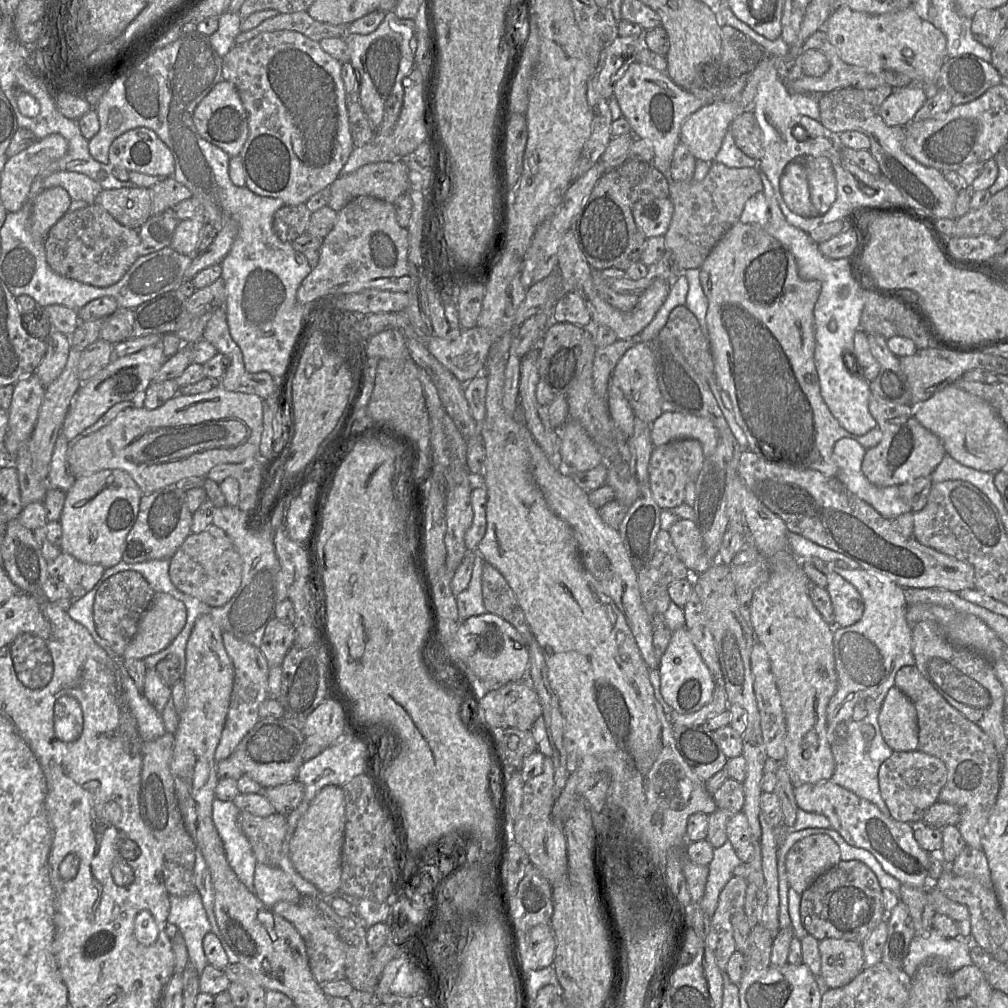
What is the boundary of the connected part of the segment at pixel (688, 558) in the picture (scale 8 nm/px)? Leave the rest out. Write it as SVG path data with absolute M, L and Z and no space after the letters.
M678 519L668 530L673 544L684 565L689 571L702 573L712 564L708 557L701 534L694 521Z

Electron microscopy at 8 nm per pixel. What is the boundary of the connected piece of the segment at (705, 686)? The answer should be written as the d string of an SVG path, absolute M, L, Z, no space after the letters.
M685 627L672 633L667 649L659 660L658 671L661 695L675 711L690 714L711 701L715 690L714 678Z

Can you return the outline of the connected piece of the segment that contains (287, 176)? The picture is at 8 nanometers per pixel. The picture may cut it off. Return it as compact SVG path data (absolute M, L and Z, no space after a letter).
M295 31L262 32L240 45L235 45L222 58L222 77L223 80L236 87L247 114L249 132L239 157L243 165L246 187L250 191L260 196L280 199L285 205L299 205L305 204L311 196L329 187L339 177L341 169L354 149L354 145L348 120L345 88L341 78L341 62L323 51L319 42Z

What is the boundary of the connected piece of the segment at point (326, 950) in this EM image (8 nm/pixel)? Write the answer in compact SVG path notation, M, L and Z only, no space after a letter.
M280 901L272 906L272 910L292 923L303 938L311 972L319 985L331 981L346 979L346 953L343 943L329 924L324 920L316 906L300 904L299 902Z

